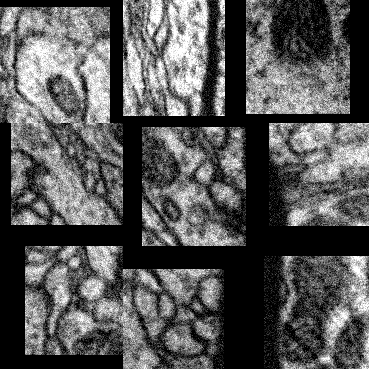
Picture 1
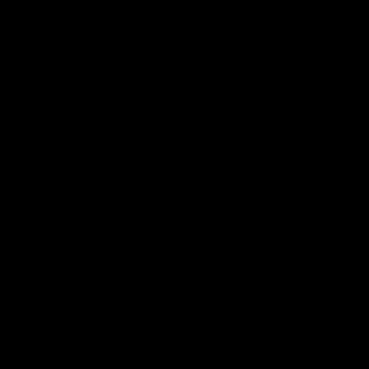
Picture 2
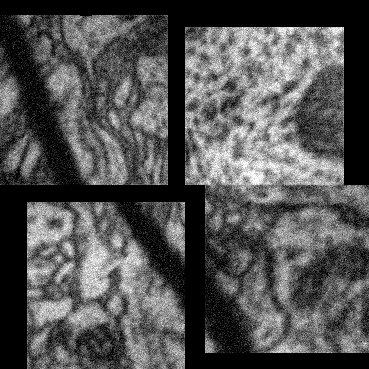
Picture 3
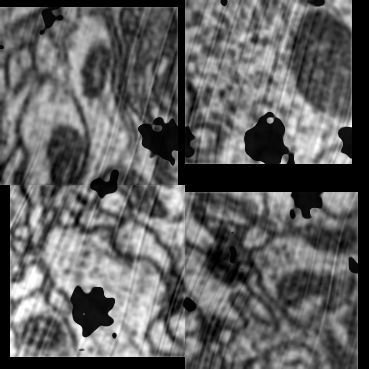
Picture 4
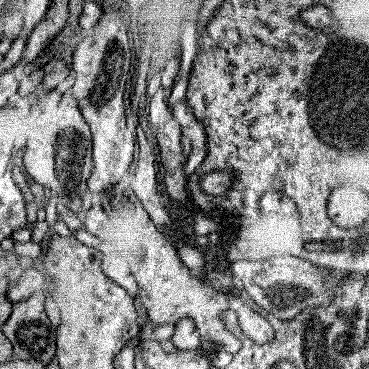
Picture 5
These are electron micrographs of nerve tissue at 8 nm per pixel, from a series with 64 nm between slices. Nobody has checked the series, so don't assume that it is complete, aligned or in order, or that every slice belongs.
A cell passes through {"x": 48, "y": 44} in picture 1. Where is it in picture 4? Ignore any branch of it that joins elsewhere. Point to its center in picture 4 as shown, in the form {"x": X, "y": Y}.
{"x": 56, "y": 139}

